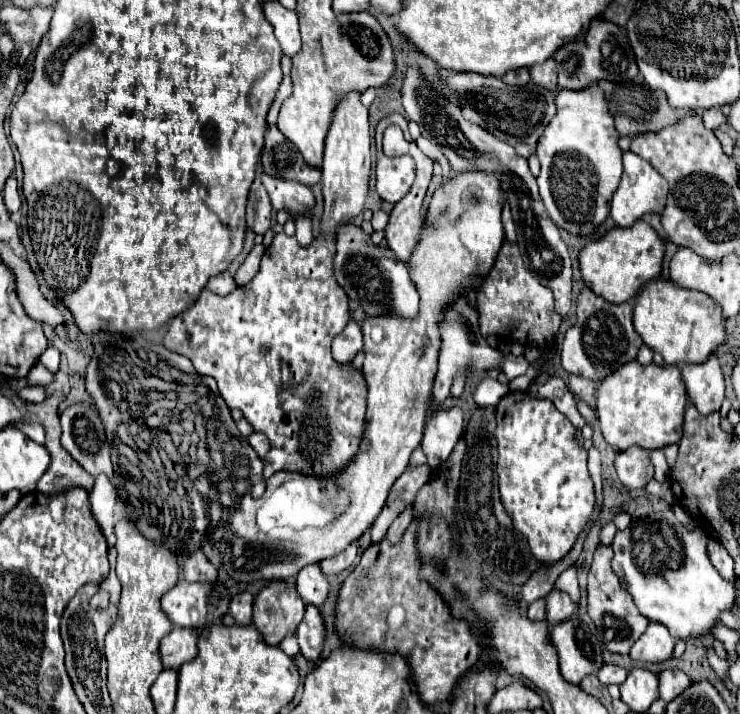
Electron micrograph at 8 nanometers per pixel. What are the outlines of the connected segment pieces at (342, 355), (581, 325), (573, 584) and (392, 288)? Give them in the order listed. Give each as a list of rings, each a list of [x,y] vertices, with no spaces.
[[[350,319],[342,335],[336,335],[332,343],[332,357],[338,365],[348,365],[356,357],[356,353],[362,349],[362,335],[360,335],[360,325]]]
[[[582,287],[576,297],[576,315],[576,323],[566,331],[562,343],[560,355],[564,371],[602,381],[624,363],[636,359],[636,353],[642,347],[642,339],[632,325],[632,303],[612,305],[594,295],[588,287]]]
[[[575,564],[565,570],[557,579],[555,587],[568,593],[571,599],[578,605],[580,601],[580,589],[577,580],[577,570]]]
[[[344,221],[336,231],[336,257],[334,257],[334,275],[338,285],[348,293],[352,301],[358,301],[368,315],[380,315],[380,311],[400,311],[404,317],[416,315],[418,295],[416,287],[408,279],[408,267],[402,263],[388,247],[374,245],[370,235],[366,235],[358,223]]]

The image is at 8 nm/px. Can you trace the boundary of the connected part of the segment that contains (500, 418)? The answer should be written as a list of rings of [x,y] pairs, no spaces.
[[[510,393],[498,403],[496,413],[496,441],[498,441],[498,485],[506,511],[510,513],[516,529],[520,529],[536,559],[540,561],[560,561],[574,547],[578,533],[592,515],[594,509],[594,485],[588,473],[588,451],[578,441],[574,425],[562,415],[552,401],[536,399],[530,393]]]

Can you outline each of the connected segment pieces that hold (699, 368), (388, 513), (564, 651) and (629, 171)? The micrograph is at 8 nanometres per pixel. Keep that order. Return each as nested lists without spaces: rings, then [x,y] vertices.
[[[716,355],[700,365],[684,365],[682,379],[690,401],[702,415],[710,415],[720,409],[724,401],[724,375]]]
[[[428,464],[416,465],[415,467],[408,467],[392,485],[386,505],[382,509],[382,513],[378,515],[378,519],[372,525],[372,543],[380,543],[390,527],[390,523],[394,521],[394,517],[404,509],[404,503],[414,503],[416,493],[420,491],[420,487],[428,481],[430,477],[431,468]]]
[[[578,617],[552,629],[552,645],[558,651],[560,673],[568,683],[580,685],[586,675],[598,673],[604,663],[602,643]]]
[[[626,151],[624,153],[624,173],[622,173],[620,187],[616,195],[612,197],[610,217],[616,221],[618,227],[630,227],[638,219],[642,219],[646,213],[658,215],[662,213],[666,205],[666,191],[668,191],[668,181],[660,177],[658,171],[650,163],[646,163],[642,157],[638,157],[632,151]]]

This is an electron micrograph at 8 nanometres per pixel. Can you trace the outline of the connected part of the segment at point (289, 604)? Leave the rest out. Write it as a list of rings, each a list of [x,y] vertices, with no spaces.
[[[270,581],[254,599],[252,623],[258,631],[262,631],[262,637],[268,645],[278,645],[286,635],[292,635],[298,629],[298,625],[304,619],[304,609],[306,605],[300,599],[294,581]]]

